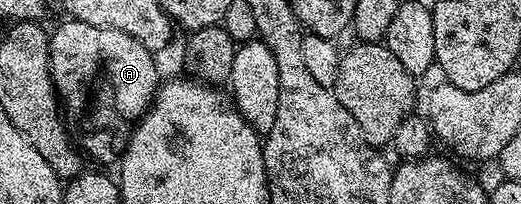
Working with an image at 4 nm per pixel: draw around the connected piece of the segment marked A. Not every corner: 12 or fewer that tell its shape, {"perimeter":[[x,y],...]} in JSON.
{"perimeter":[[72,18],[50,76],[81,150],[115,162],[150,110],[155,56]]}

